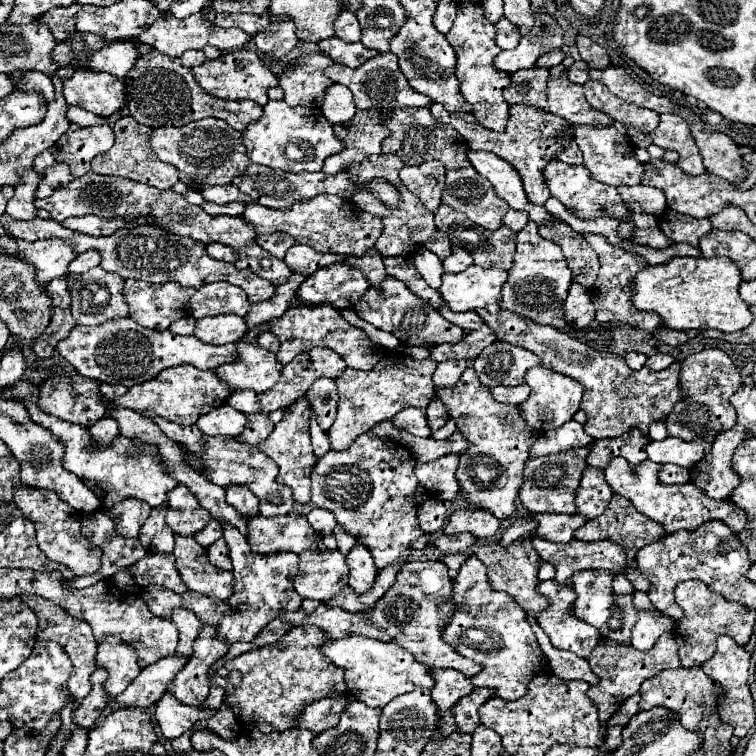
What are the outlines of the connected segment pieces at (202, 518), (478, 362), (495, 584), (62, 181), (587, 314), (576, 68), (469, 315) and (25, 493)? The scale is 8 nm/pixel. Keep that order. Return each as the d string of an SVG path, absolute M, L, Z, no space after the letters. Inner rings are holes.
M170 508L166 514L166 524L170 526L170 530L178 536L194 536L196 532L200 532L208 520L210 520L210 512L204 508L180 508L174 510Z
M494 342L490 344L488 348L482 350L482 354L474 360L472 368L476 370L480 382L488 388L494 388L494 386L518 386L524 382L524 374L532 368L532 366L538 366L540 360L538 356L534 356L532 352L524 350L524 348L518 348L518 346L512 346L512 344L504 344L504 342Z
M530 534L520 536L518 540L514 540L510 546L502 546L502 544L480 544L474 548L474 554L478 560L482 560L488 568L488 578L492 588L504 590L510 596L516 598L516 602L526 610L526 614L530 618L538 618L538 614L542 610L548 610L548 598L544 598L536 586L538 586L538 568L540 568L540 556L538 552L532 548L532 540Z
M54 162L50 168L46 168L42 182L38 184L36 190L36 198L48 198L52 192L56 192L58 188L64 188L68 182L72 180L70 168L68 164L58 164Z
M572 282L568 288L568 298L564 300L566 320L576 328L586 328L594 320L594 304L590 300L590 292L586 286Z
M574 62L570 68L568 68L568 80L572 84L584 84L588 82L588 64L586 62Z
M442 302L442 308L440 308L440 314L442 314L448 322L460 326L460 328L466 330L466 332L478 330L478 328L484 324L482 318L480 318L476 312L466 312L466 314L456 314L456 312L454 312L454 314L452 314L450 308L444 308L444 302Z
M16 486L14 502L24 512L24 516L32 520L32 524L36 526L38 546L50 560L68 566L74 572L74 576L86 576L86 574L94 574L100 570L104 554L100 548L92 546L92 542L80 532L82 520L84 520L82 512L76 512L72 506L60 500L54 490L46 490L46 488Z

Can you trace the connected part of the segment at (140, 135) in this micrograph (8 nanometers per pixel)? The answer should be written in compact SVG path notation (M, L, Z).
M122 116L116 124L114 124L114 132L116 132L116 140L114 146L108 152L98 154L92 160L92 172L96 174L112 174L112 176L124 176L124 178L132 178L138 182L144 182L148 186L166 190L172 188L178 182L178 172L176 166L160 162L158 156L154 154L152 146L150 146L150 134L152 128L138 124L132 116Z

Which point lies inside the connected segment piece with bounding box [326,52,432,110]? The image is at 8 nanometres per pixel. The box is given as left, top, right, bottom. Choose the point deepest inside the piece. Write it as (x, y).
(378, 83)

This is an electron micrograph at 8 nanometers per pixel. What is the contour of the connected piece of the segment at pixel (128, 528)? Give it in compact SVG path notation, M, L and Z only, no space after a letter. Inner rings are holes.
M124 498L112 508L104 510L108 518L114 522L114 530L124 538L138 538L140 526L146 522L146 518L152 512L152 506L144 500Z

